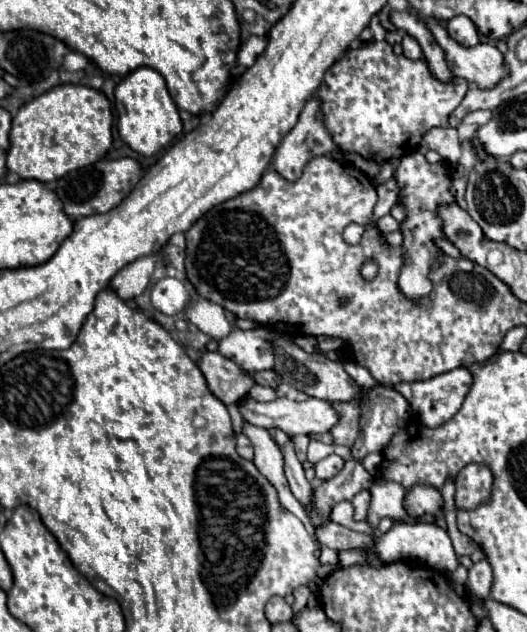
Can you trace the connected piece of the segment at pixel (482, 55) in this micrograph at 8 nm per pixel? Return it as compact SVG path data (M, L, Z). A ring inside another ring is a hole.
M433 17L425 19L435 43L445 51L445 61L453 75L475 83L477 87L493 87L501 75L505 75L503 55L491 43L479 43L475 47L465 47L449 37L447 29Z

